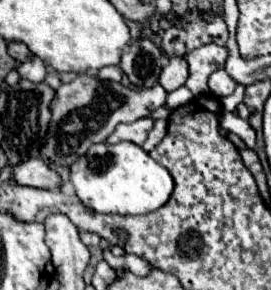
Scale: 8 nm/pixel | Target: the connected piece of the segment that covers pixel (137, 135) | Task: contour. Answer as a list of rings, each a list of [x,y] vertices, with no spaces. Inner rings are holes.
[[[137,119],[133,123],[121,123],[117,125],[117,129],[107,137],[107,145],[119,143],[119,141],[131,141],[135,145],[141,145],[149,133],[149,129],[153,127],[153,119]]]

